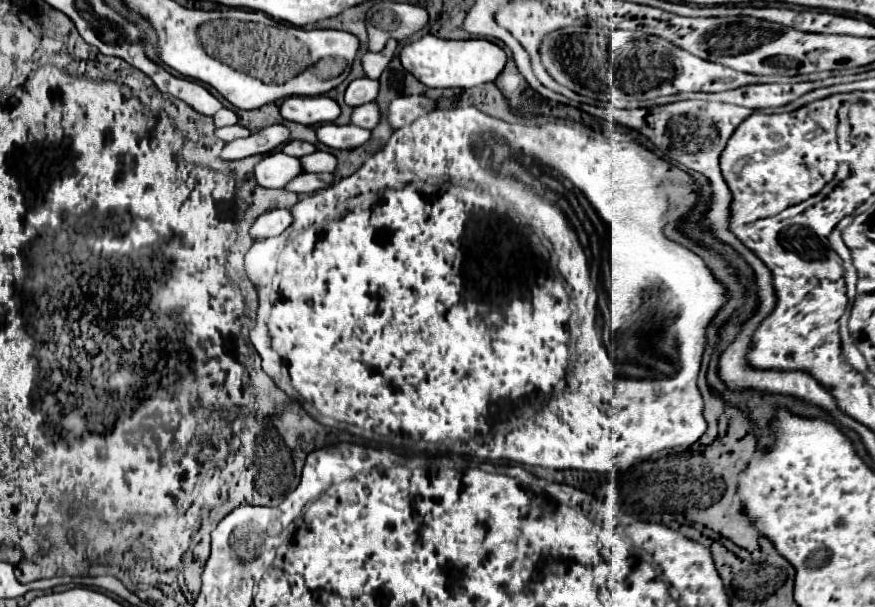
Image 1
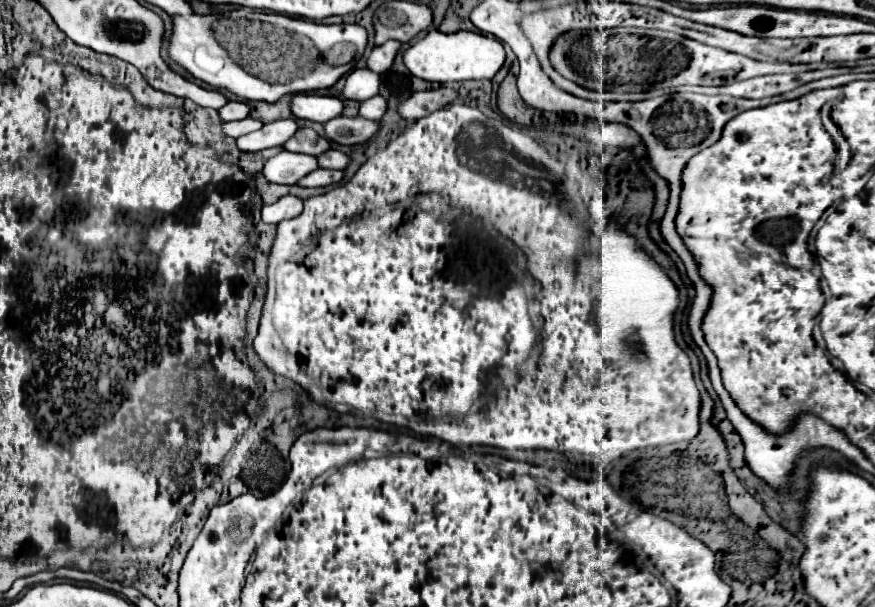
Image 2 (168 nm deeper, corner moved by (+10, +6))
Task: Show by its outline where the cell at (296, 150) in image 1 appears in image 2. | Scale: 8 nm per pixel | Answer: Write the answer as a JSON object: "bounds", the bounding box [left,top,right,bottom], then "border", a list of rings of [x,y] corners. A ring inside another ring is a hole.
{"bounds":[284,128,330,156],"border":[[[300,128],[292,140],[284,144],[288,152],[300,152],[300,154],[310,154],[310,156],[320,156],[326,150],[330,150],[330,142],[324,136],[318,136],[312,128]]]}

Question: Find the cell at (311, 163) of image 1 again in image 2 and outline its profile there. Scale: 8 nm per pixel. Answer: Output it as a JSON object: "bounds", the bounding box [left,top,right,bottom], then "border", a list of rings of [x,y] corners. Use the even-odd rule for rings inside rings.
{"bounds":[318,150,352,170],"border":[[[328,150],[328,152],[324,152],[324,156],[318,158],[318,164],[322,168],[332,168],[332,170],[344,170],[350,162],[352,162],[352,158],[340,150]]]}

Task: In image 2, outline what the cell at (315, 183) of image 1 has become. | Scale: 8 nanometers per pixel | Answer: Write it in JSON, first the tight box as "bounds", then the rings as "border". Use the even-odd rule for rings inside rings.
{"bounds":[300,168,344,188],"border":[[[318,168],[318,172],[312,172],[312,174],[304,176],[304,180],[300,180],[300,186],[320,188],[320,186],[338,184],[342,178],[344,178],[342,170],[324,170],[324,168]]]}

